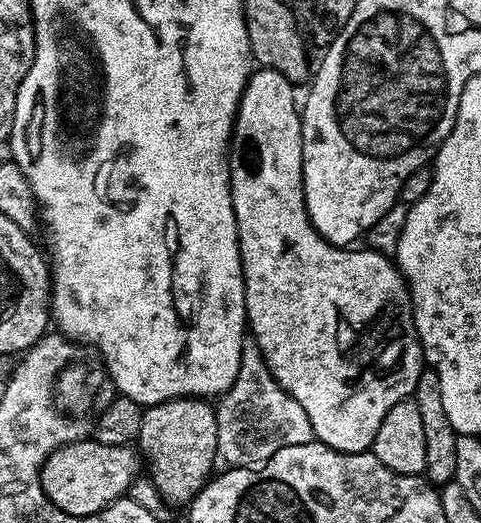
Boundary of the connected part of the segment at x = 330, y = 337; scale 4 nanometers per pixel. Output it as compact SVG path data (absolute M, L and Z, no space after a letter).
M258 68L250 72L249 81L241 96L237 108L237 118L233 121L233 137L229 141L229 186L231 199L235 207L235 223L237 238L241 252L241 266L245 280L245 320L251 330L252 340L259 347L271 375L290 393L307 411L307 419L311 419L311 427L316 440L327 447L338 449L344 453L364 453L372 450L375 431L379 431L379 423L383 423L383 415L395 407L395 403L412 398L415 387L419 383L419 375L423 368L421 344L417 338L417 328L413 322L413 304L409 298L409 286L406 285L401 270L386 254L377 253L368 247L342 247L325 241L315 231L311 219L307 215L307 203L303 195L303 143L301 142L301 115L299 97L293 94L294 82L288 81L279 71Z

